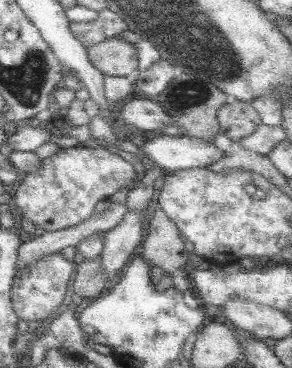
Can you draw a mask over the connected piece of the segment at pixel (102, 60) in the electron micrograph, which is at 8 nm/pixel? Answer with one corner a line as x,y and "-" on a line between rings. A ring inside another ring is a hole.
107,39
89,49
89,57
97,69
107,77
127,77
133,83
139,81
139,51
137,45
131,45
123,39

